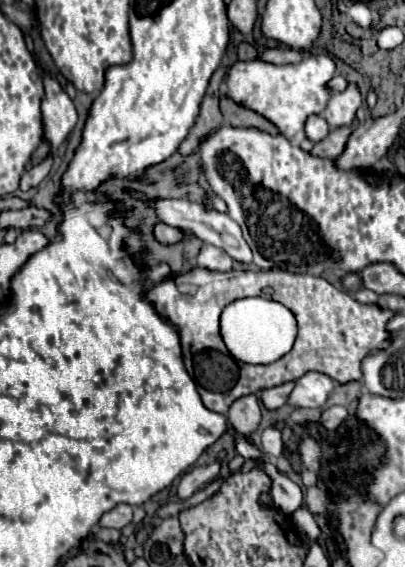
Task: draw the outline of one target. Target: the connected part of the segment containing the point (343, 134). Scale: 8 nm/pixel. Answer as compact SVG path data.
M339 127L333 129L323 141L315 143L315 147L311 149L313 155L317 157L329 157L329 159L337 159L343 153L343 147L347 145L347 139L351 135L351 127Z

